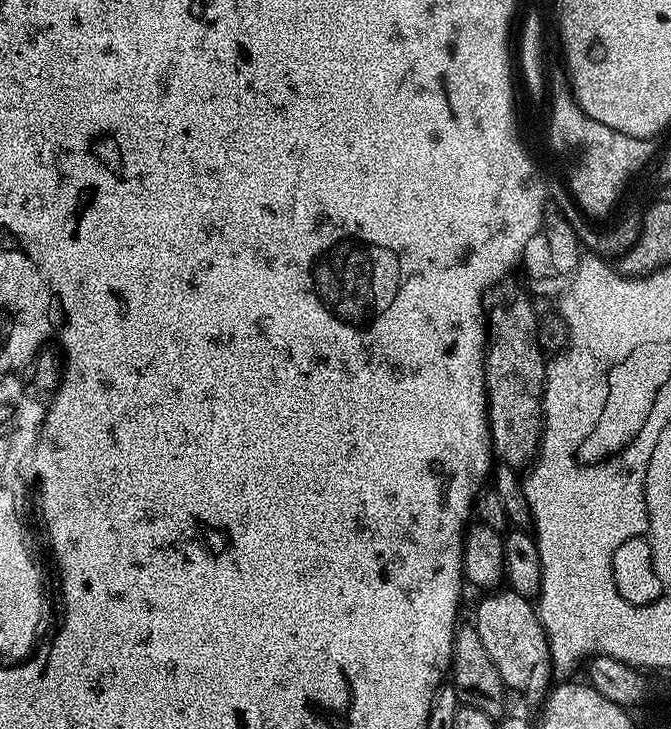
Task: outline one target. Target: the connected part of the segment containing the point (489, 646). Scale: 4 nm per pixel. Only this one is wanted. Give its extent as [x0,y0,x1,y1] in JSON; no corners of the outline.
[474,590,554,705]

